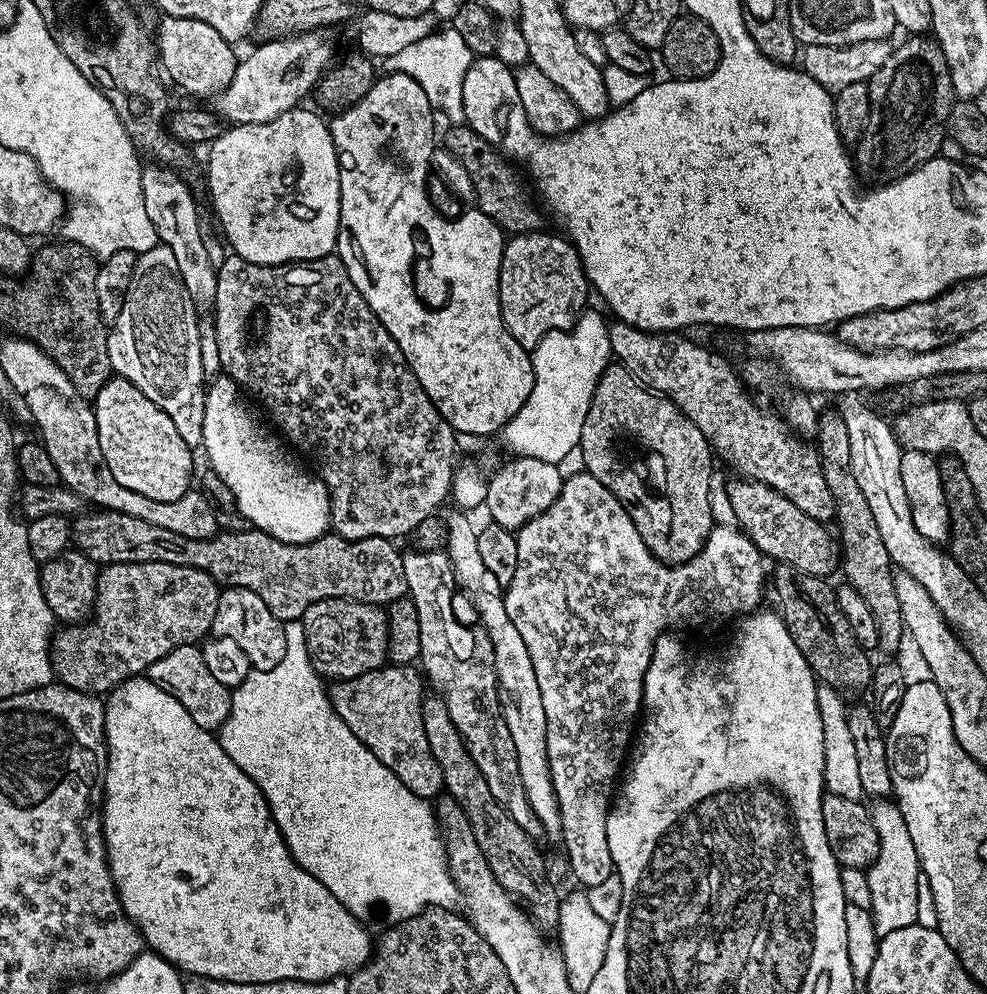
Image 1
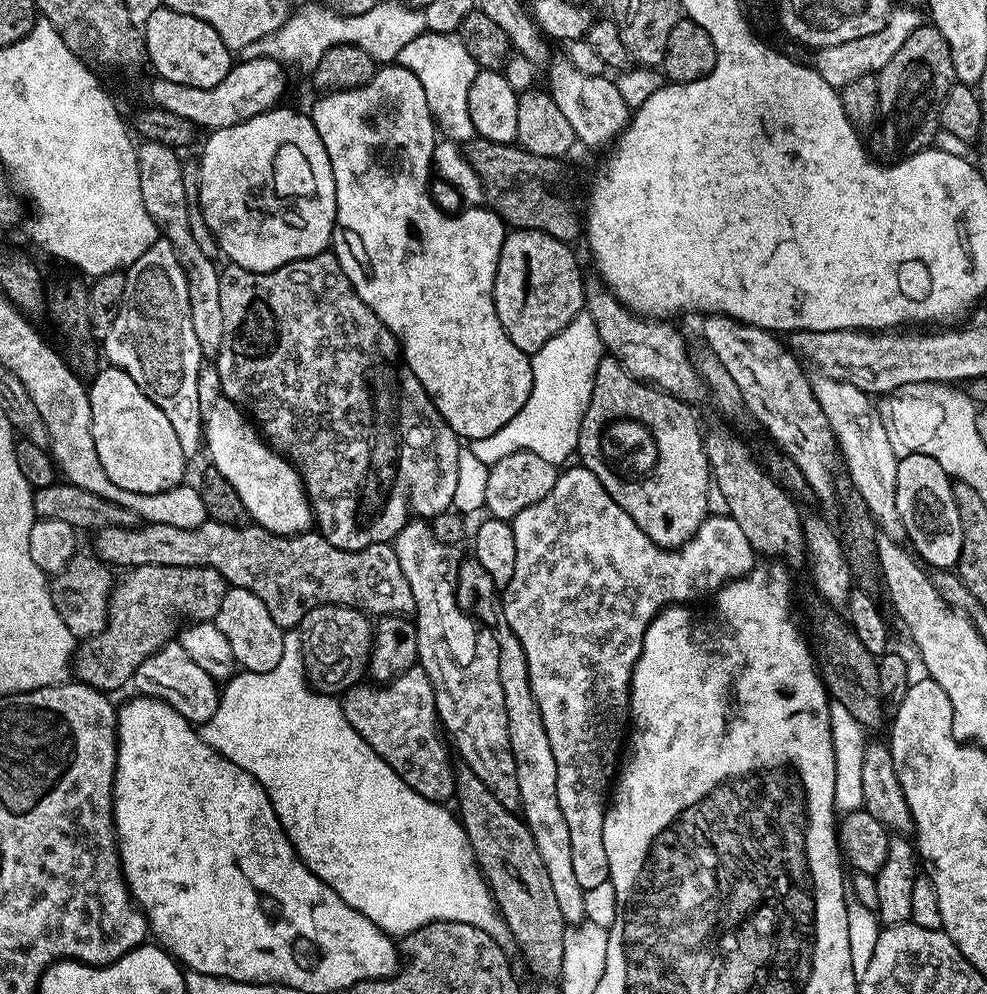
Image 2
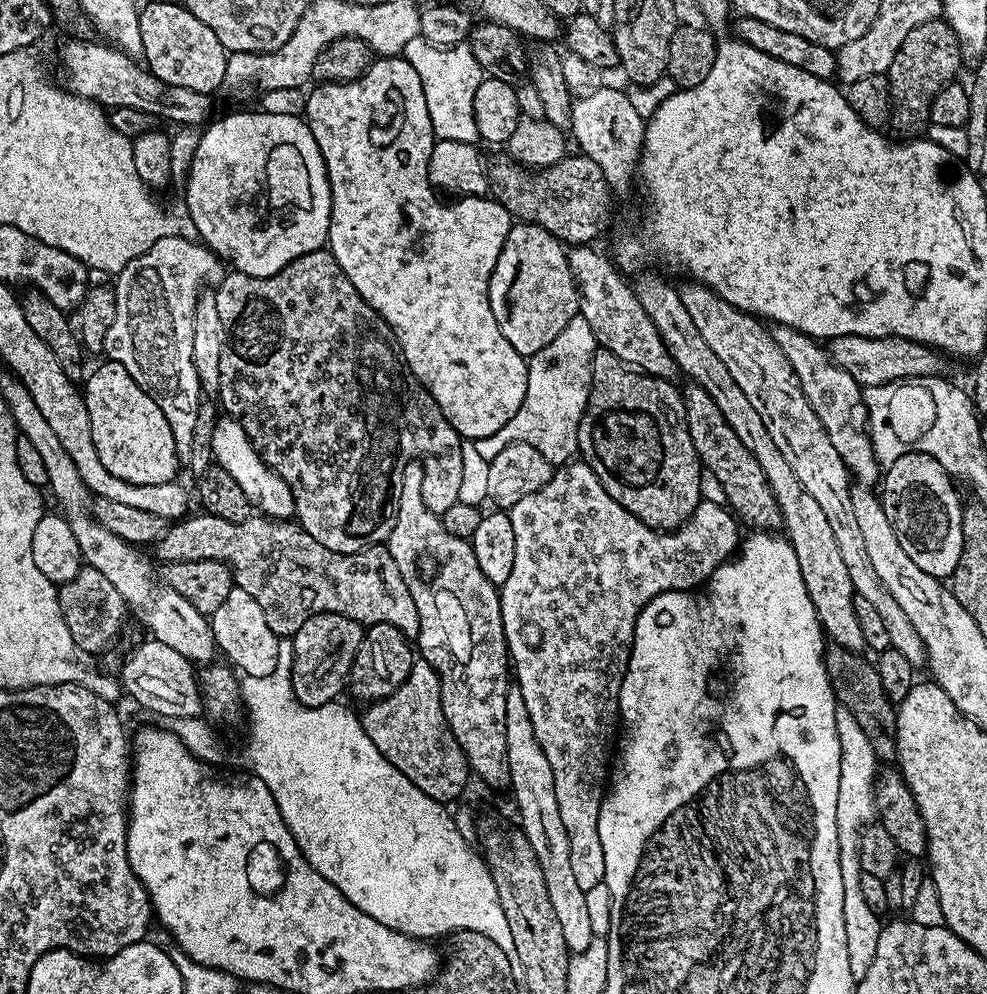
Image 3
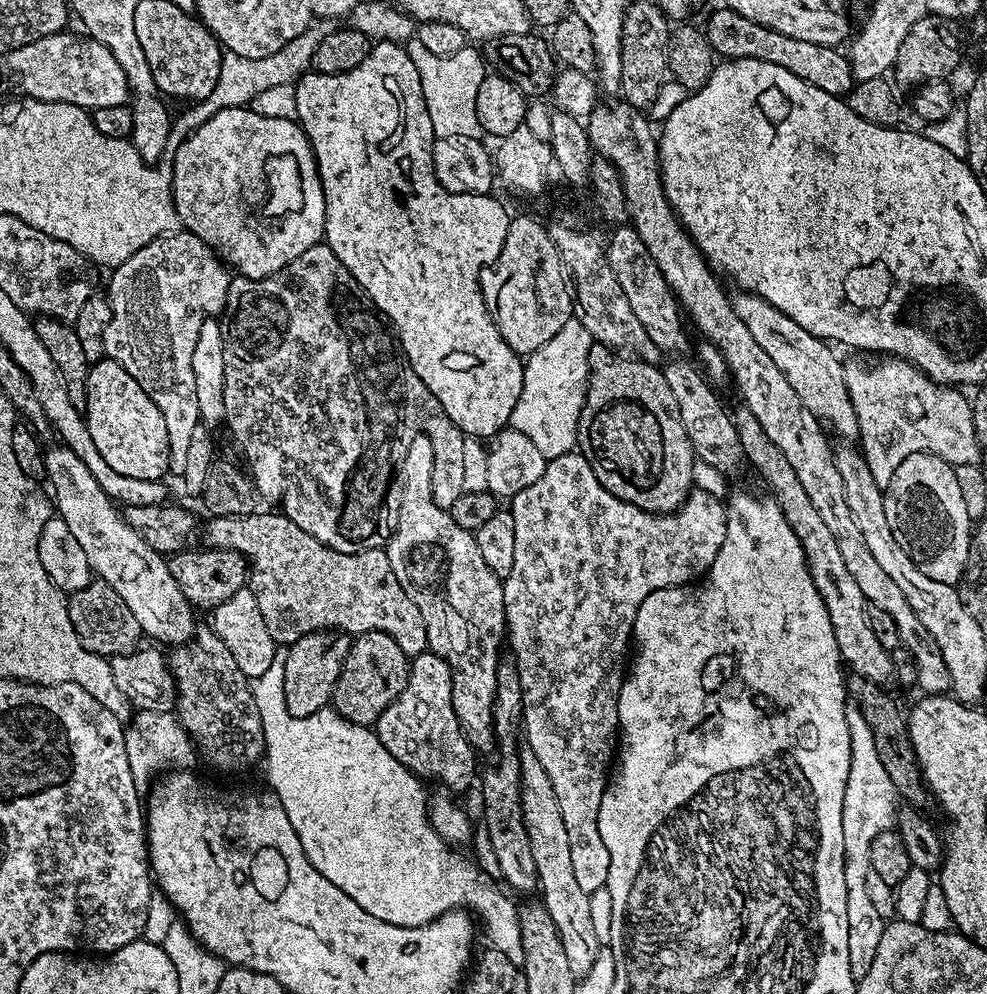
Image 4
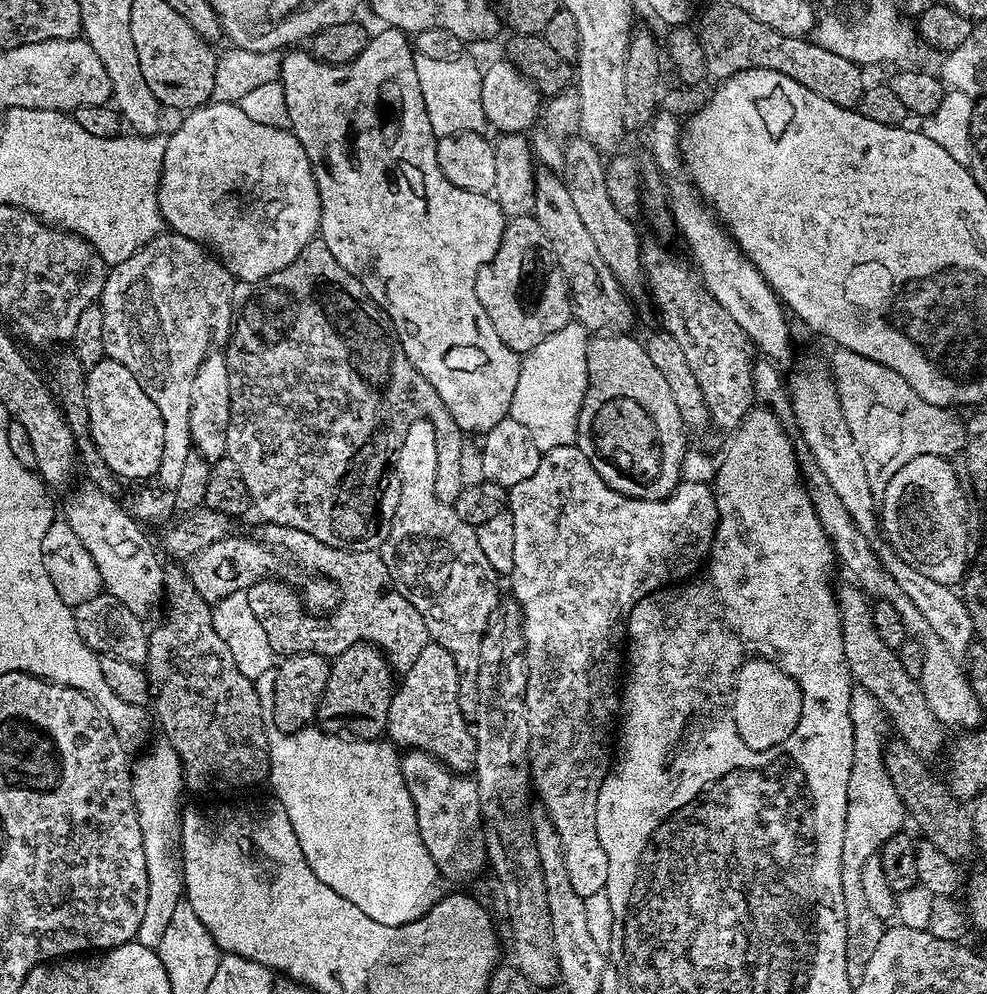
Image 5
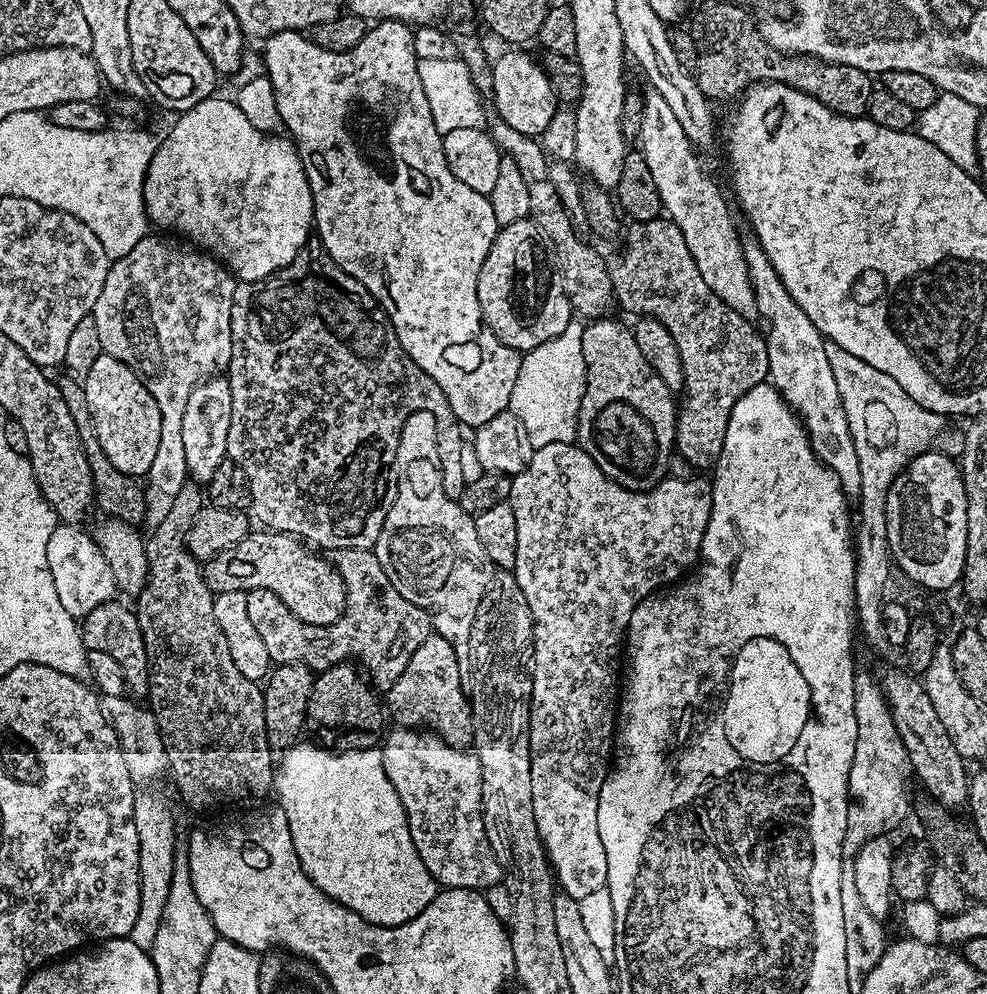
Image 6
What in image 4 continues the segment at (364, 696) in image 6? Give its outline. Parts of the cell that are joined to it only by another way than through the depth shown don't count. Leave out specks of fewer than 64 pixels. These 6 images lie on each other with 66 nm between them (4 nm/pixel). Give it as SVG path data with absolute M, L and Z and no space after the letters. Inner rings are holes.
M362 632L349 643L342 674L332 691L331 707L355 724L375 725L376 719L402 694L408 681L410 657L385 632Z

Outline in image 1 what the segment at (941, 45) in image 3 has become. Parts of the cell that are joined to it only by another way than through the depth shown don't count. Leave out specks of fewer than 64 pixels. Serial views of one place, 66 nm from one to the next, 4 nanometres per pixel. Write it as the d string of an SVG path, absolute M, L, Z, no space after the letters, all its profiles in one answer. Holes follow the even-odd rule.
M912 34L905 44L896 44L890 58L882 62L871 80L867 81L870 90L870 122L861 134L854 148L854 164L861 177L869 176L872 182L891 182L911 172L926 160L940 156L940 147L946 137L948 115L954 103L954 93L950 82L950 70L935 39L924 34Z

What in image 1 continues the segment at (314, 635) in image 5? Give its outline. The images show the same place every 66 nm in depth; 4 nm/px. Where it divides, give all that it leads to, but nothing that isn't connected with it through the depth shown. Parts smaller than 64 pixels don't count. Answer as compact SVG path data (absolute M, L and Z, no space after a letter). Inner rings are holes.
M92 510L96 512L81 511L79 515L71 521L72 539L75 551L86 554L86 558L90 558L98 566L106 564L125 564L126 562L170 562L170 566L190 566L202 570L206 574L210 574L210 578L214 578L217 584L230 588L245 588L254 594L258 594L258 598L262 598L262 602L266 602L266 606L270 606L270 614L274 614L274 618L278 618L282 622L289 620L300 620L304 615L304 611L310 606L314 606L314 602L319 600L357 600L363 604L379 604L387 606L396 600L405 599L408 587L406 586L406 574L404 573L404 558L401 549L396 549L391 539L386 536L375 536L374 538L362 538L361 540L347 540L335 534L325 534L319 540L314 542L306 542L305 544L287 544L278 538L274 538L270 534L259 530L249 530L247 532L226 532L217 531L215 536L210 538L186 538L186 534L174 534L174 530L166 530L166 526L154 526L154 522L145 522L143 518L134 518L134 514L122 514L121 512L110 512L107 510Z

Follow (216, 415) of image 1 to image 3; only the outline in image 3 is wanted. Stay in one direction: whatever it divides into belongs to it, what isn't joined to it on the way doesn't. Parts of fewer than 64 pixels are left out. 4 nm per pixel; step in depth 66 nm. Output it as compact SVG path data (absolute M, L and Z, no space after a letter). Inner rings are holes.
M227 414L221 415L214 426L212 454L215 463L220 464L230 473L234 482L238 482L238 486L242 486L246 498L250 498L253 505L263 515L274 520L286 520L295 513L296 503L292 487L274 469L268 468L266 462L262 462L262 458L256 453L250 442L246 430L242 430L240 423Z

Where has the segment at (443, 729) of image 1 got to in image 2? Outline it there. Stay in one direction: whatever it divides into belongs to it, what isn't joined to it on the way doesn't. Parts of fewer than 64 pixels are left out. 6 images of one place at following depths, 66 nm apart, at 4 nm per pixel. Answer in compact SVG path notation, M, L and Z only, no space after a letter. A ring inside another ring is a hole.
M460 766L455 769L455 774L454 804L458 809L458 819L473 847L476 866L487 881L515 947L534 971L552 978L559 977L566 921L562 918L562 910L558 910L554 889L550 886L550 874L546 874L546 866L538 855L538 846L534 846L531 830L516 812L506 810L506 806L502 806L486 786L482 786L474 770Z

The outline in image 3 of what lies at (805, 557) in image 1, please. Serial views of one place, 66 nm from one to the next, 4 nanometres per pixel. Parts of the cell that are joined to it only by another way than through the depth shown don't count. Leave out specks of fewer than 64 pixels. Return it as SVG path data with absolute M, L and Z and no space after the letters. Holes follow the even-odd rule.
M691 382L685 385L682 388L682 395L686 410L686 426L690 430L690 442L694 442L694 450L700 458L703 470L713 473L722 485L727 507L745 525L746 523L752 524L748 526L753 529L779 529L781 522L778 502L770 490L770 482L766 482L766 474L762 474L762 466L758 466L758 458L754 458L754 454L750 454L750 450L742 446L730 422L722 418L718 406L714 403L714 398L710 398L710 394L702 390L702 386Z

